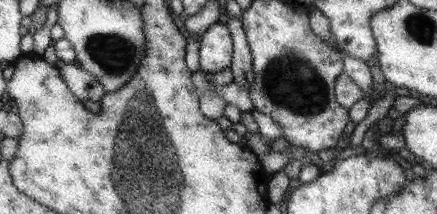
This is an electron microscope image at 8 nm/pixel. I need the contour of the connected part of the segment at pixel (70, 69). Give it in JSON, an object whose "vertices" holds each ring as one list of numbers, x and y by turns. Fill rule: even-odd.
{"vertices":[[58,60,55,66,60,70,70,92,74,93,74,96,82,102,86,98,101,102,102,97,106,95,98,78,82,69,78,64]]}

